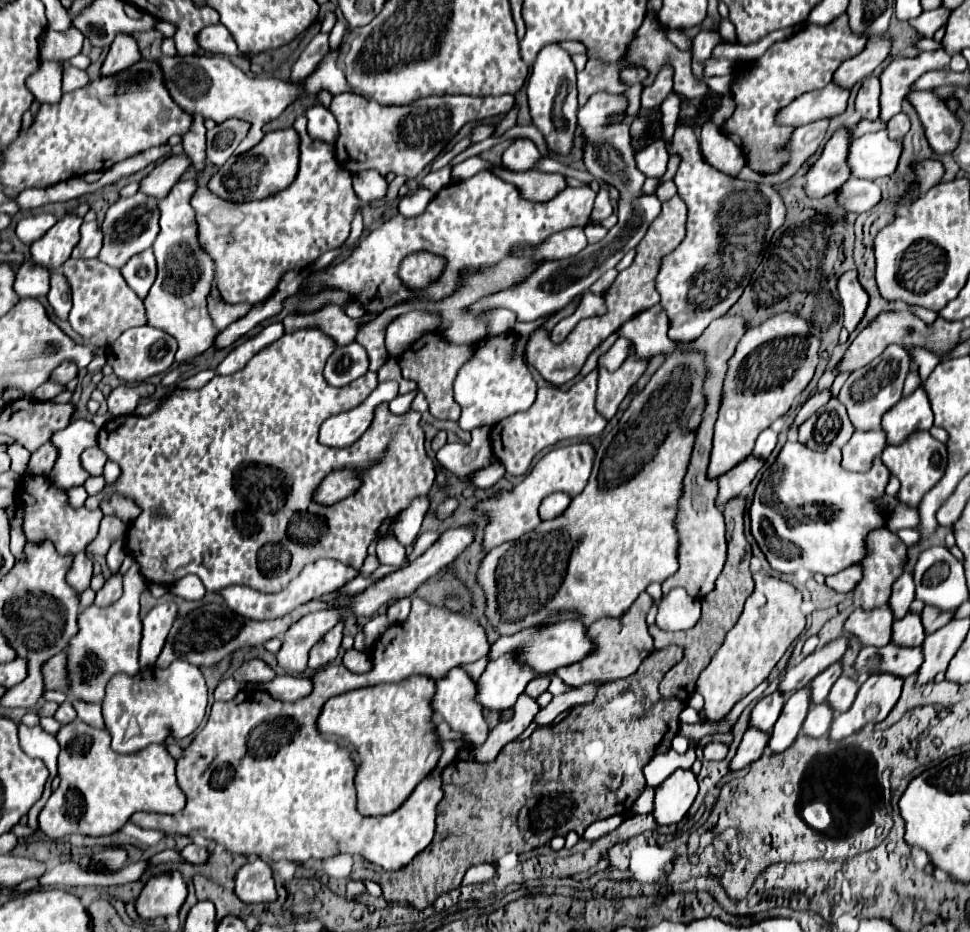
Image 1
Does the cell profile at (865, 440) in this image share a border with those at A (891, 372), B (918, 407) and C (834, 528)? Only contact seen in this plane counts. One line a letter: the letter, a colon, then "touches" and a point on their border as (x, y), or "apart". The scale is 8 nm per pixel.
A: touches (867, 430)
B: touches (885, 434)
C: touches (852, 470)

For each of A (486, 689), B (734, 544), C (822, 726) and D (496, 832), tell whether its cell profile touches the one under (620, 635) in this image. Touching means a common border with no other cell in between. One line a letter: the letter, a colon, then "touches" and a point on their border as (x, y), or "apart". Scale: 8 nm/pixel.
A: touches (562, 680)
B: touches (652, 637)
C: apart
D: touches (623, 678)

